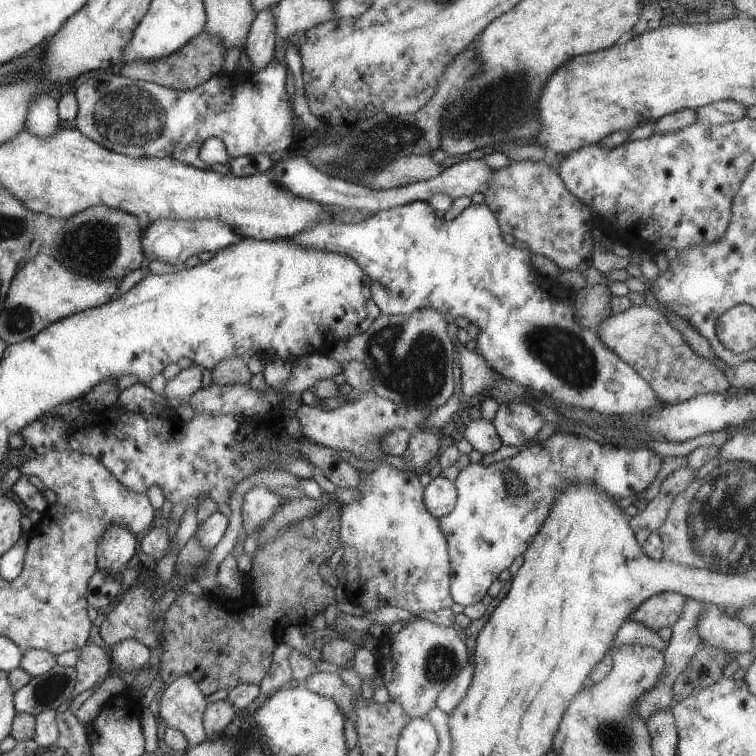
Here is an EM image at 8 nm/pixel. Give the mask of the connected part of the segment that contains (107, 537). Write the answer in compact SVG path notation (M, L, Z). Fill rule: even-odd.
M109 526L97 542L95 568L105 574L121 574L133 554L138 552L135 546L135 534L123 526Z

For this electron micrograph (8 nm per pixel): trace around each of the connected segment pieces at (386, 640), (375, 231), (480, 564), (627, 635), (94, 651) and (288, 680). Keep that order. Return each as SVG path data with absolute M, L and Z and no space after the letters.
M414 618L395 634L385 634L381 639L379 648L372 650L379 675L387 689L390 700L401 706L407 716L428 717L427 710L434 706L437 694L461 672L461 668L467 662L467 648L463 641L461 632L456 632L452 627L442 627L427 621L426 619Z
M413 201L372 213L357 224L342 224L333 220L319 222L309 230L295 234L291 242L353 258L362 274L370 280L371 300L377 305L379 314L409 314L417 309L433 308L448 314L449 318L467 318L479 330L472 351L484 358L489 368L526 389L541 392L555 402L613 416L647 414L649 410L657 410L661 406L649 384L633 370L630 363L609 350L597 338L594 330L577 324L571 300L561 300L541 291L543 277L531 268L531 252L525 247L515 248L503 241L495 215L485 203L469 203L463 212L447 221L437 218L426 201Z
M560 430L559 432L553 432L544 441L537 442L535 439L533 439L532 441L523 445L522 449L520 449L514 456L507 457L487 466L483 466L483 464L480 463L468 463L467 466L458 472L457 478L455 478L455 480L452 482L455 485L457 492L457 500L453 510L449 511L449 514L437 519L438 526L447 542L447 552L450 566L450 595L453 602L457 602L457 604L461 604L461 606L466 607L478 603L483 596L487 594L487 588L489 588L489 585L491 582L493 582L493 580L498 578L499 572L507 569L511 562L513 562L514 558L517 558L519 554L527 550L527 546L529 546L529 543L531 540L533 540L533 535L537 532L537 530L539 530L539 526L541 526L545 516L549 514L549 510L551 510L551 506L553 506L553 500L555 500L555 498L557 498L557 494L559 494L558 489L565 488L566 486L569 486L569 484L573 484L573 482L579 482L579 484L589 484L589 482L593 482L593 486L595 486L599 492L609 494L611 498L626 498L631 494L639 494L648 488L649 484L653 482L655 476L659 472L662 463L663 458L661 458L661 456L642 445L635 448L630 448L628 444L624 444L621 445L621 448L617 448L617 446L613 446L613 444L602 445L594 440L588 439L585 436L573 434L571 432L563 432Z
M627 620L617 630L611 642L610 652L617 650L619 646L633 646L633 644L645 647L653 647L655 650L665 652L668 642L663 642L656 632L645 628L635 620Z
M89 641L80 648L77 660L74 666L76 675L72 690L73 697L77 697L83 690L93 687L95 682L104 679L111 667L106 652Z
M279 642L271 657L267 674L259 682L258 686L263 692L275 692L281 687L295 684L292 670L289 666L289 652L293 650L293 646Z

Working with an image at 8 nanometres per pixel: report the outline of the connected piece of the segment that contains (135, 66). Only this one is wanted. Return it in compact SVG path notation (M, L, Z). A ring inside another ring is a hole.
M201 31L169 56L163 56L163 58L157 58L157 60L143 60L143 62L141 60L139 62L125 61L122 63L118 74L137 81L149 81L176 91L191 90L194 86L199 86L199 84L205 82L207 78L222 72L224 54L225 50L221 46L221 42L211 34Z

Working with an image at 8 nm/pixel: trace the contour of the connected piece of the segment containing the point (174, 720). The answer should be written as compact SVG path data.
M178 676L168 684L159 698L158 715L165 726L179 730L187 739L187 746L197 746L207 736L203 730L202 714L207 703L199 688L193 684L189 676Z

